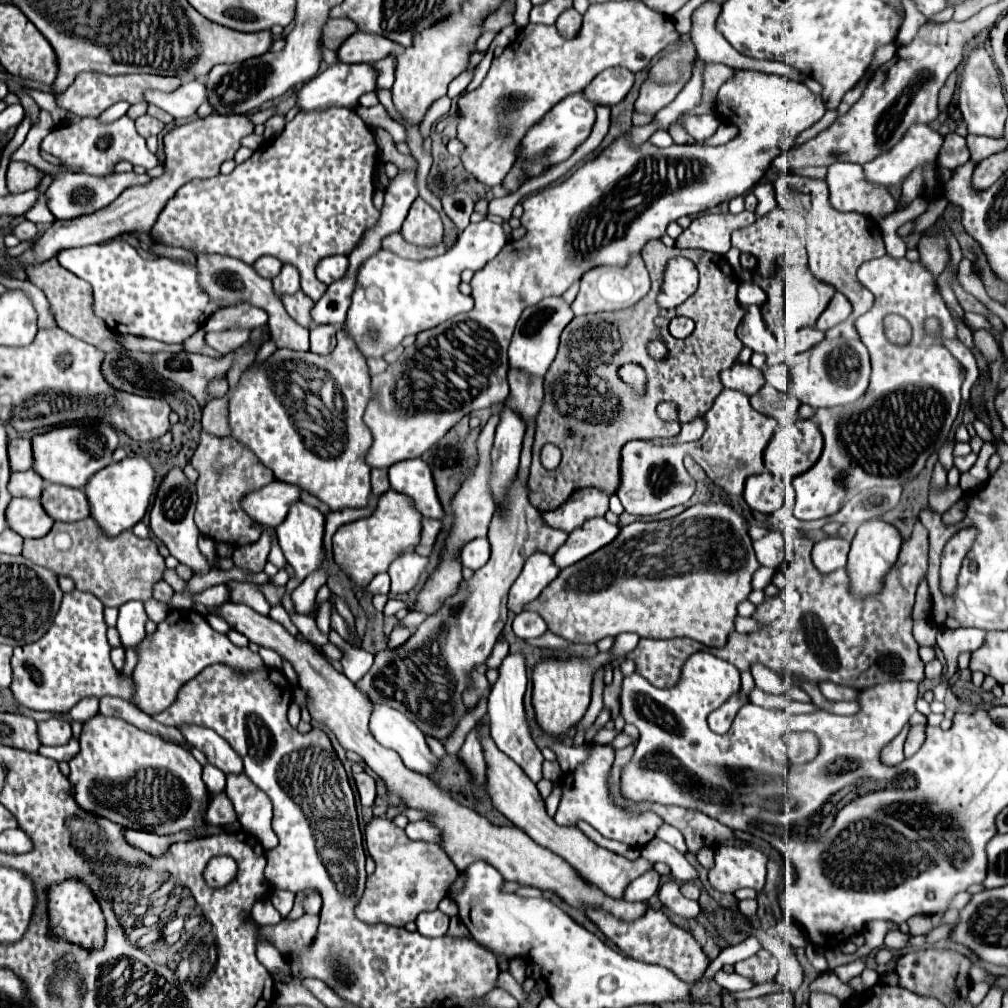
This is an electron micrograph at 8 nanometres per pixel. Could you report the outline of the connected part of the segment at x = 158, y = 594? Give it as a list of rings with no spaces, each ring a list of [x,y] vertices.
[[[157,582],[157,586],[153,586],[153,598],[169,604],[171,596],[173,596],[173,588],[167,582]]]

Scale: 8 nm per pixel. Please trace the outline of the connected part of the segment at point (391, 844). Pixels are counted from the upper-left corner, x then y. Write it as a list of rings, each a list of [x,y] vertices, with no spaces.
[[[371,818],[365,826],[367,852],[375,860],[375,872],[367,876],[365,892],[357,902],[357,918],[367,924],[405,926],[419,912],[435,910],[445,898],[449,886],[459,876],[451,858],[437,844],[409,840],[405,830],[389,818]]]

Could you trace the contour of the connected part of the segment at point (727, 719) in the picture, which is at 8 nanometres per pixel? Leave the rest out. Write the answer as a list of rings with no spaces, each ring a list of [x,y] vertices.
[[[741,692],[733,694],[721,708],[717,708],[715,712],[709,714],[709,718],[707,718],[709,728],[711,728],[713,732],[717,732],[717,734],[725,734],[725,732],[731,728],[731,722],[733,722],[733,718],[735,718],[735,714],[739,712],[739,708],[741,708],[745,702],[747,702],[747,698],[745,698]]]

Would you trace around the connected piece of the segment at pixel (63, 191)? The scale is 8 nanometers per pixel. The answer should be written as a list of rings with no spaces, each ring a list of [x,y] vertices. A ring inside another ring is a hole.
[[[55,172],[53,176],[53,196],[47,196],[49,210],[57,220],[69,220],[83,214],[93,214],[105,206],[109,206],[125,188],[135,184],[149,182],[149,176],[139,176],[135,172],[127,174],[111,174],[109,178],[91,178],[87,174],[71,174],[71,172]]]

